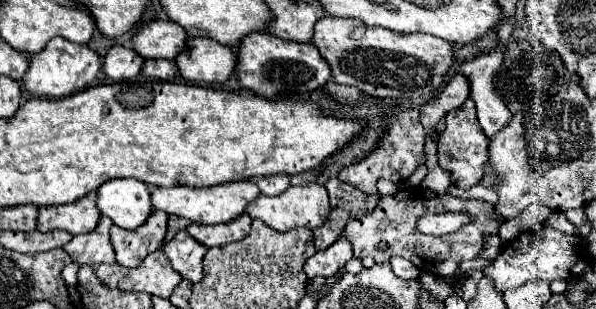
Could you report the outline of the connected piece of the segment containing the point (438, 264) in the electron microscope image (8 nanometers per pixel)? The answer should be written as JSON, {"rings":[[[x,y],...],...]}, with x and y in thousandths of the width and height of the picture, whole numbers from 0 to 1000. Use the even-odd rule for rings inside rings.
{"rings":[[[693,605],[693,612],[673,612],[663,631],[639,638],[636,663],[622,696],[612,696],[606,709],[586,715],[579,735],[579,773],[592,793],[596,832],[622,832],[629,851],[653,851],[656,825],[673,825],[686,838],[698,864],[735,896],[753,896],[763,890],[773,845],[797,838],[807,812],[810,761],[834,761],[841,718],[831,706],[827,663],[800,644],[770,644],[760,631],[733,631],[720,612]],[[753,676],[787,676],[794,696],[794,722],[777,728],[770,748],[753,761],[713,761],[700,741],[703,702],[716,689],[743,689]],[[636,780],[653,786],[653,806],[638,812],[633,806]]]}

